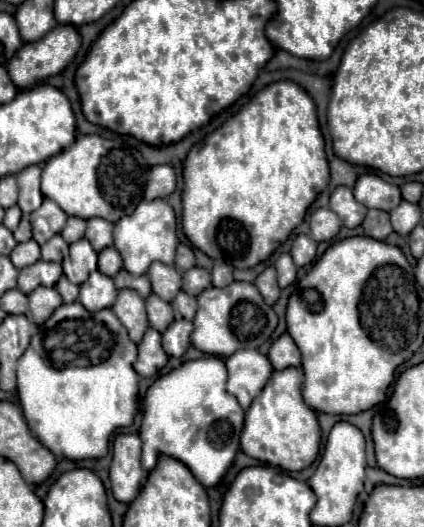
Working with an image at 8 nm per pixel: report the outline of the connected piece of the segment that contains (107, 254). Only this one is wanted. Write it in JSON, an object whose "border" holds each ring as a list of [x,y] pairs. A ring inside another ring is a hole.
{"border":[[[104,248],[98,254],[98,270],[106,276],[116,276],[122,270],[122,256],[116,248]]]}

